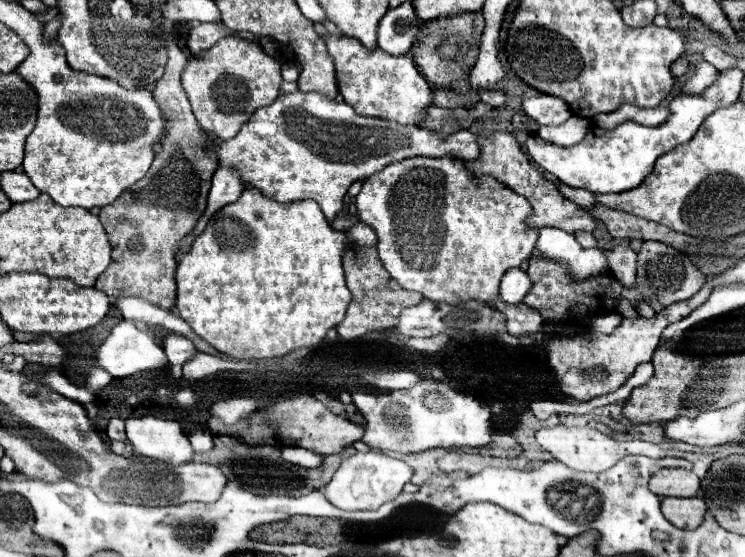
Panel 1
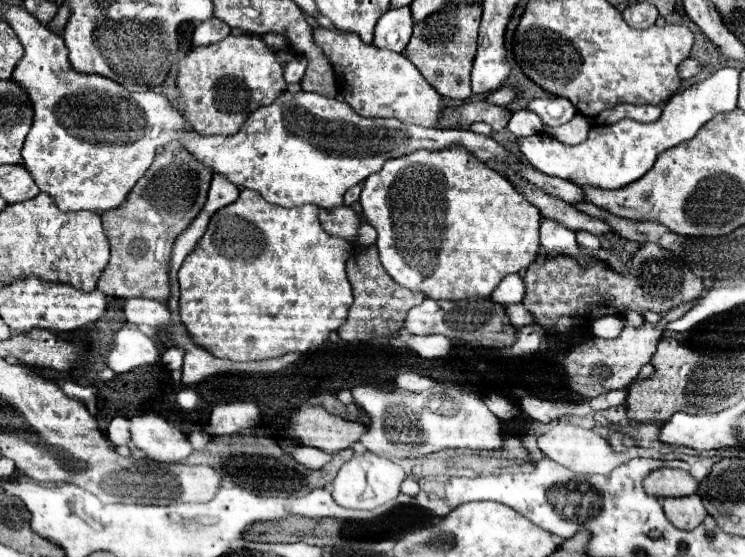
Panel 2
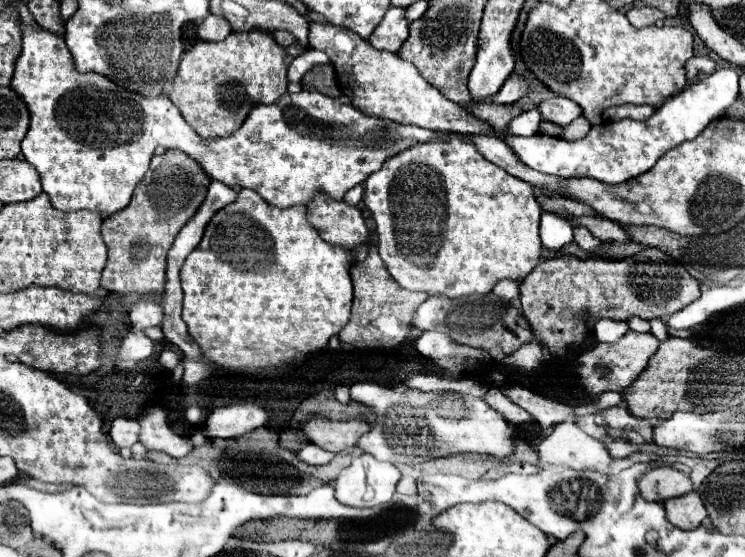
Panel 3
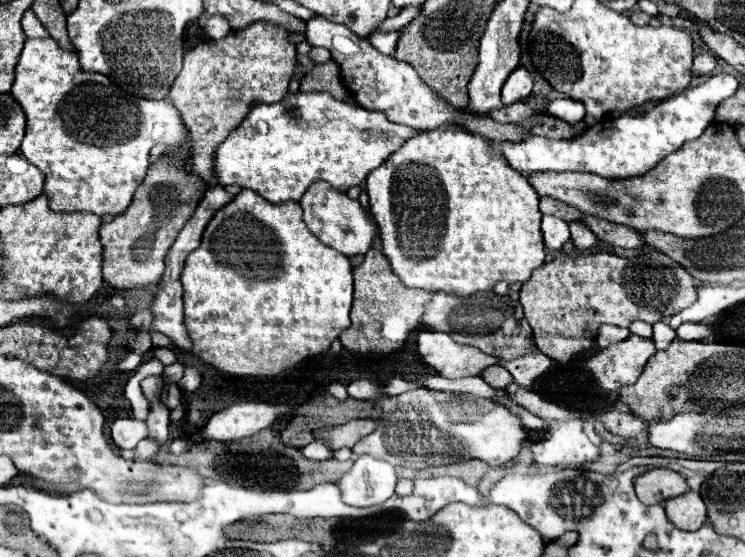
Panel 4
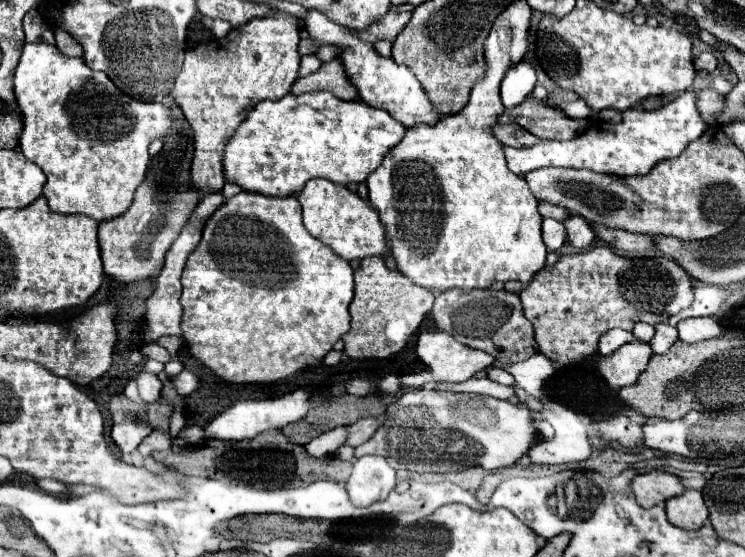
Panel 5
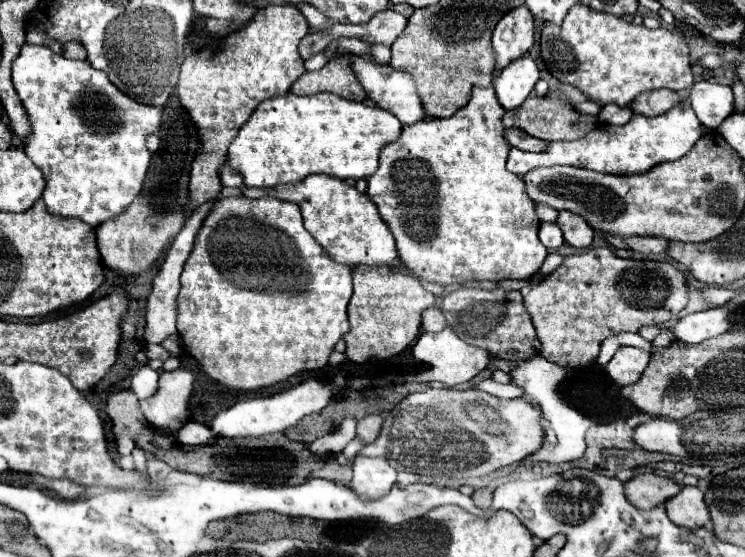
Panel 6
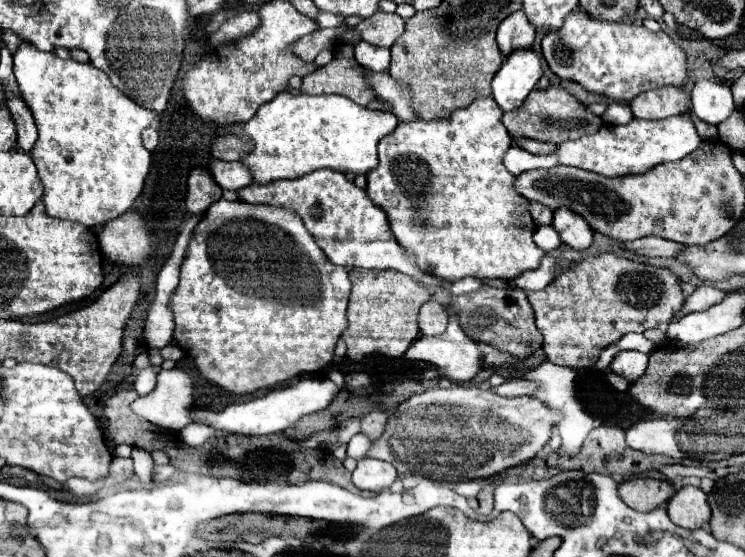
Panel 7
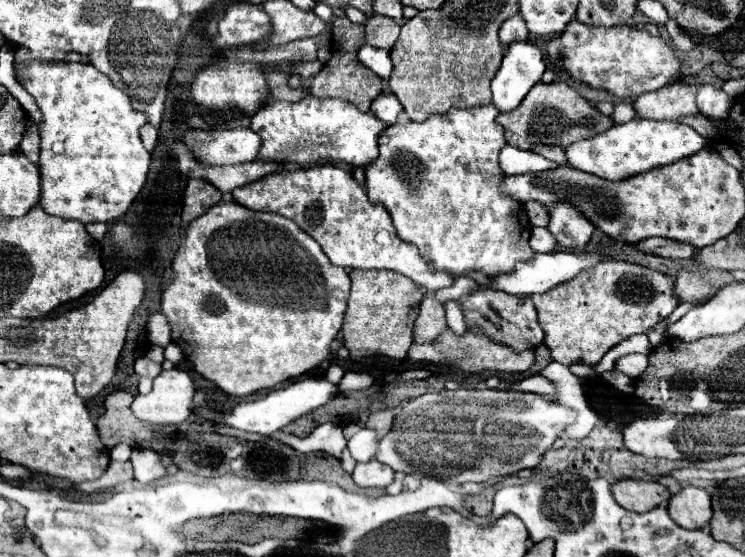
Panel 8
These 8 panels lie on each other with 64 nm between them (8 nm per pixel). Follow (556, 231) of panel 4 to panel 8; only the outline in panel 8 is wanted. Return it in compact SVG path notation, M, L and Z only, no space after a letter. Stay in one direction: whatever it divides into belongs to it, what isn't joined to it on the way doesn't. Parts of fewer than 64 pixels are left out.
M532 228L530 246L534 248L534 252L554 252L558 244L552 232L548 232L548 228Z

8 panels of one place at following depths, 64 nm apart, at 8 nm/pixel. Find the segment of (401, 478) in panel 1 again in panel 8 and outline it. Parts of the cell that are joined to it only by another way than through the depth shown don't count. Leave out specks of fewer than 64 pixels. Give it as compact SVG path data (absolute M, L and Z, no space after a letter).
M370 460L364 464L356 464L352 478L362 488L386 488L394 482L394 470L388 464Z

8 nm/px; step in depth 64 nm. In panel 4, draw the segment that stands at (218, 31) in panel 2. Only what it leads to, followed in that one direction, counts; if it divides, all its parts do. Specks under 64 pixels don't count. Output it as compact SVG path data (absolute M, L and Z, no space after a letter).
M210 16L204 26L204 34L212 40L220 40L228 32L230 32L230 24L228 24L228 20L224 20L224 16Z

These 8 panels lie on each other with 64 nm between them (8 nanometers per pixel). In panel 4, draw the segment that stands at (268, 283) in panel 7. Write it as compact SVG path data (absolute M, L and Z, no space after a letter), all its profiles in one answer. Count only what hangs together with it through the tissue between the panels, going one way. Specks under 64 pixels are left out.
M242 190L214 214L202 244L186 258L182 286L184 324L194 342L194 354L230 376L278 376L308 356L328 352L332 340L350 326L350 258L322 244L308 230L300 204L268 204L252 190Z

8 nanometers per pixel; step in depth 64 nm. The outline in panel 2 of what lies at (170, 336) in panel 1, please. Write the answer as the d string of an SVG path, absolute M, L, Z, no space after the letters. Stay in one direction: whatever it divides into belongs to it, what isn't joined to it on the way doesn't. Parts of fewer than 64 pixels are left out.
M170 346L170 348L162 354L162 362L164 362L170 370L182 368L182 360L184 360L184 348L182 348L182 346Z

